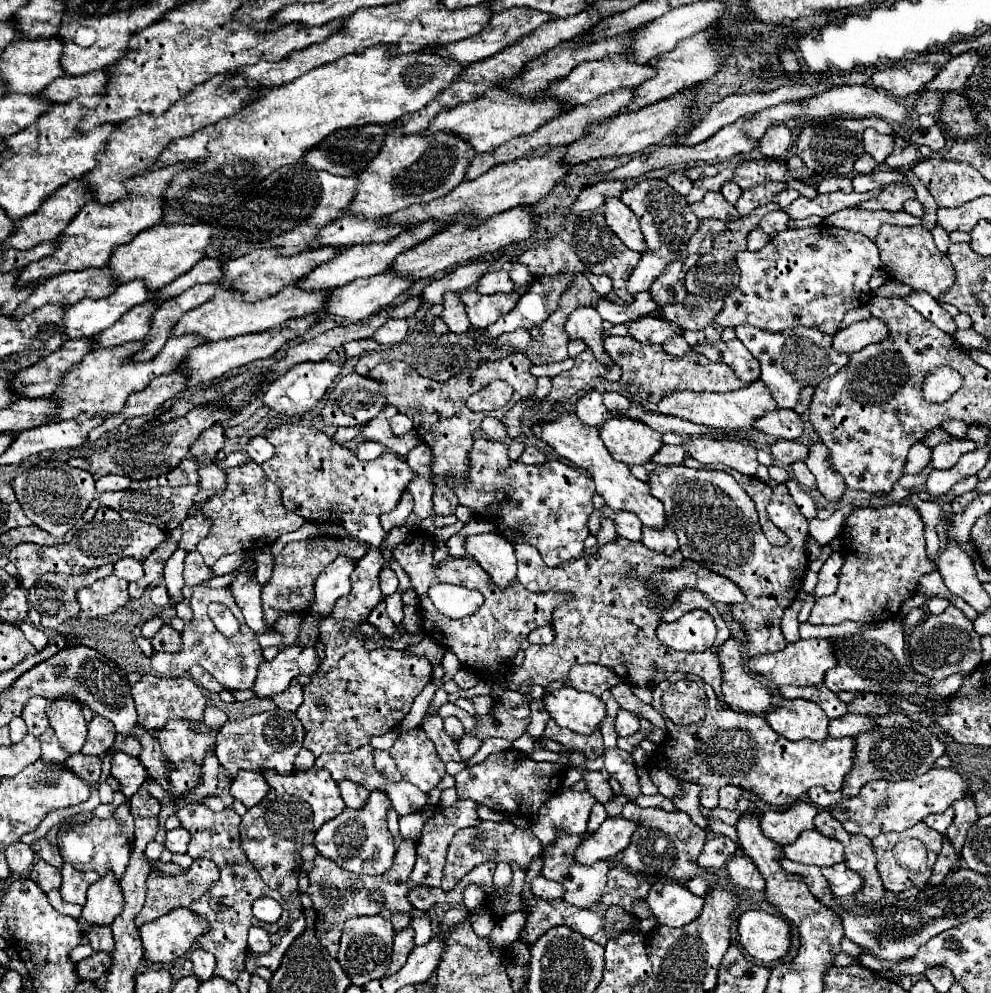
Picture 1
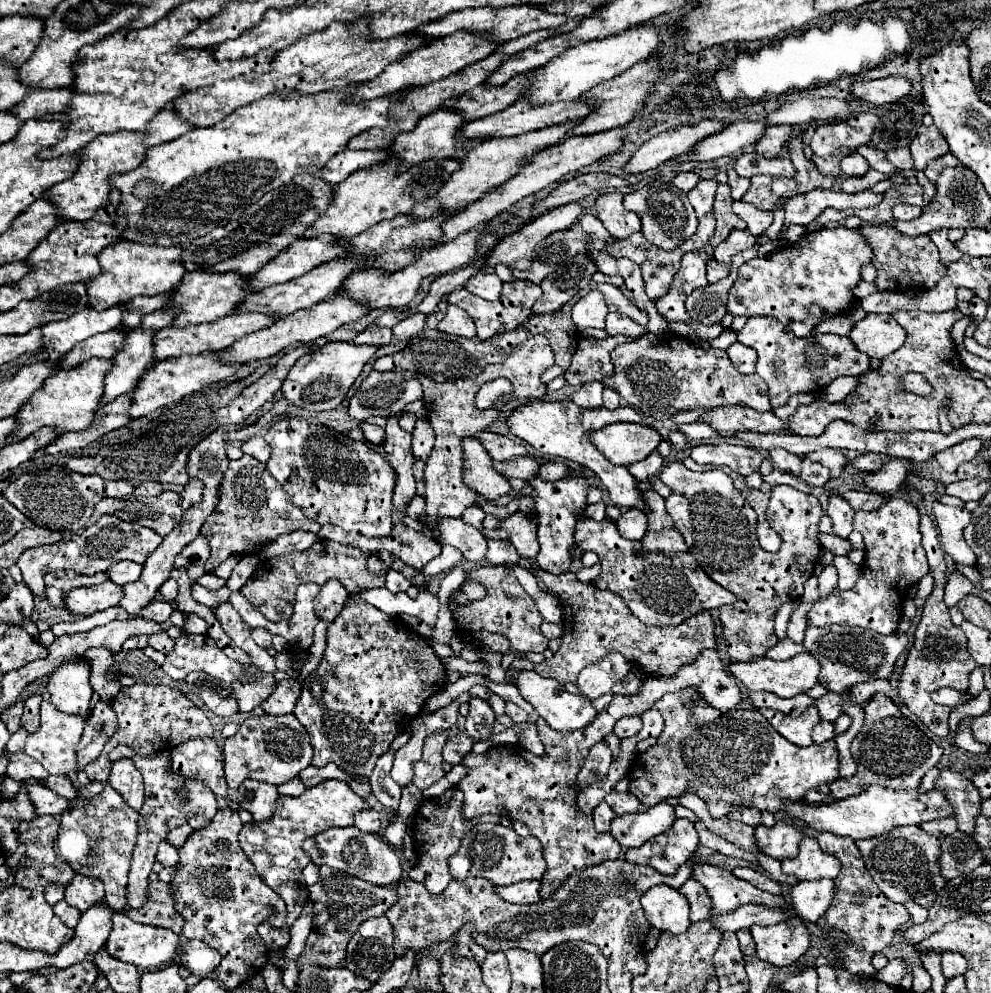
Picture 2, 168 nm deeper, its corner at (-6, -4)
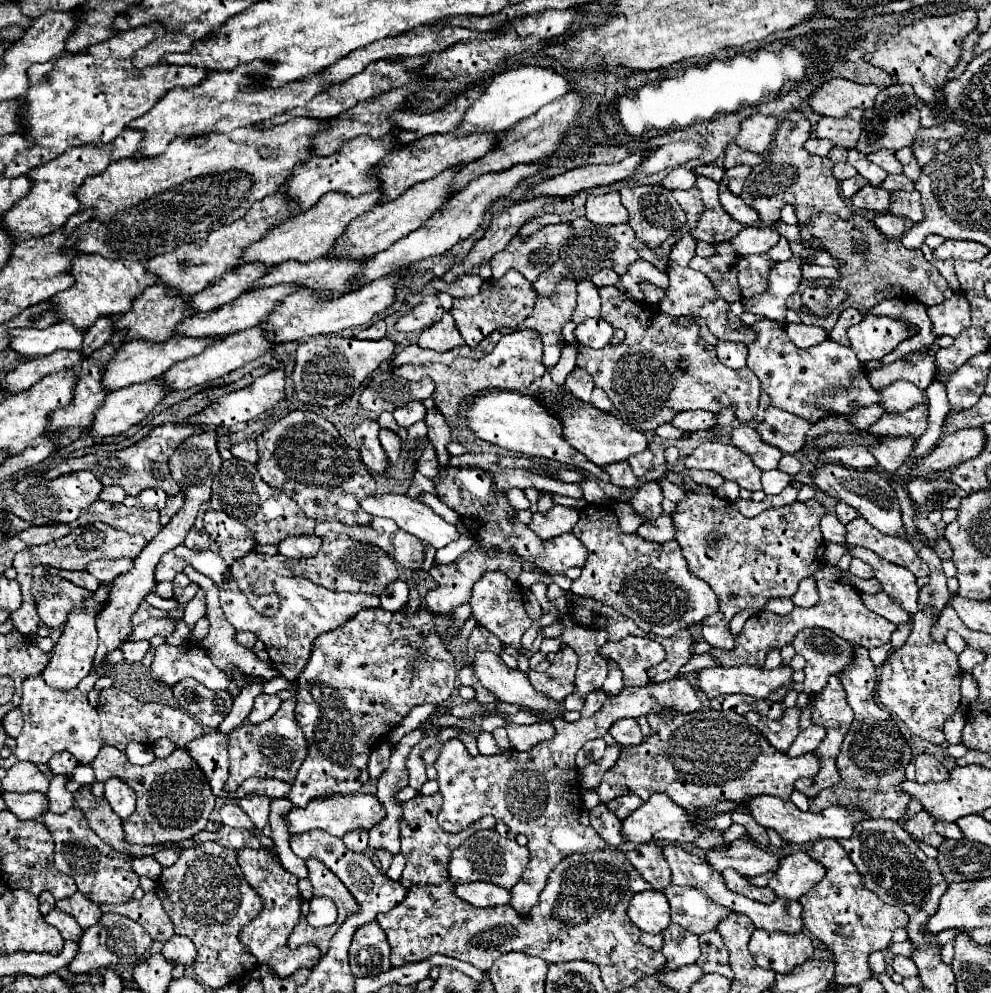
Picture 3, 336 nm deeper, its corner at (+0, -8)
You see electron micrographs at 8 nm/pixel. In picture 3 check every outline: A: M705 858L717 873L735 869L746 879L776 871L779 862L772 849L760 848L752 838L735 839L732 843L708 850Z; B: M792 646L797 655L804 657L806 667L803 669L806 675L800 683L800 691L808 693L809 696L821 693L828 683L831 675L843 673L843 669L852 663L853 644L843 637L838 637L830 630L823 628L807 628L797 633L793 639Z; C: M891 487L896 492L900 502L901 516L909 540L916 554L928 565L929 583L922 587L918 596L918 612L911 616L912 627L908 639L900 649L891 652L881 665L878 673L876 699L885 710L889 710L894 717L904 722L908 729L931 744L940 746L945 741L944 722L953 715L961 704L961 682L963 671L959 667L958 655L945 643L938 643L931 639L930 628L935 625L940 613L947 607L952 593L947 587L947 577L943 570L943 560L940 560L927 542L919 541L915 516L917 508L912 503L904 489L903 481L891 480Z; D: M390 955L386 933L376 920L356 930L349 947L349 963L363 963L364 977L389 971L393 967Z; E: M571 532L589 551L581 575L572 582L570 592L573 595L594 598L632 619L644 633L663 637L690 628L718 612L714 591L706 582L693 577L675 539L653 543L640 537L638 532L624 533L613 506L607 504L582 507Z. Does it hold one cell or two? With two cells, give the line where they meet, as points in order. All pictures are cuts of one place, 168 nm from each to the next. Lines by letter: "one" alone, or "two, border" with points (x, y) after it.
A: one
B: one
C: one
D: one
E: one

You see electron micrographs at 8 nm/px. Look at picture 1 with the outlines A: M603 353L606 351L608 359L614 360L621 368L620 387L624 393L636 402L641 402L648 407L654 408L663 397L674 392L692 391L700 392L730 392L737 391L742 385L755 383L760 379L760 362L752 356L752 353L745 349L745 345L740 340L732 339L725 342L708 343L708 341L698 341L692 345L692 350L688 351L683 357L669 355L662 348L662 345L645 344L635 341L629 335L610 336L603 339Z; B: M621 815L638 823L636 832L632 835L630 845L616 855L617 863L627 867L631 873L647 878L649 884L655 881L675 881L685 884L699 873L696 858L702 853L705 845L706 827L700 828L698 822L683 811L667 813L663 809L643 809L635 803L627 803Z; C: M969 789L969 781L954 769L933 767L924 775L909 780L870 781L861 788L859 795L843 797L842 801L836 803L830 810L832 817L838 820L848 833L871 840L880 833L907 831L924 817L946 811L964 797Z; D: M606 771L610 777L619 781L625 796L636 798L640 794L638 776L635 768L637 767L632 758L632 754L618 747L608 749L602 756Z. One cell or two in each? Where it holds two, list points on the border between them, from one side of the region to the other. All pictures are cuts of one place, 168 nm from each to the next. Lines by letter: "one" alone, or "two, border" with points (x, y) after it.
A: two, border (692, 350), (703, 354), (713, 362), (719, 361), (727, 364), (742, 384)
B: one
C: one
D: one

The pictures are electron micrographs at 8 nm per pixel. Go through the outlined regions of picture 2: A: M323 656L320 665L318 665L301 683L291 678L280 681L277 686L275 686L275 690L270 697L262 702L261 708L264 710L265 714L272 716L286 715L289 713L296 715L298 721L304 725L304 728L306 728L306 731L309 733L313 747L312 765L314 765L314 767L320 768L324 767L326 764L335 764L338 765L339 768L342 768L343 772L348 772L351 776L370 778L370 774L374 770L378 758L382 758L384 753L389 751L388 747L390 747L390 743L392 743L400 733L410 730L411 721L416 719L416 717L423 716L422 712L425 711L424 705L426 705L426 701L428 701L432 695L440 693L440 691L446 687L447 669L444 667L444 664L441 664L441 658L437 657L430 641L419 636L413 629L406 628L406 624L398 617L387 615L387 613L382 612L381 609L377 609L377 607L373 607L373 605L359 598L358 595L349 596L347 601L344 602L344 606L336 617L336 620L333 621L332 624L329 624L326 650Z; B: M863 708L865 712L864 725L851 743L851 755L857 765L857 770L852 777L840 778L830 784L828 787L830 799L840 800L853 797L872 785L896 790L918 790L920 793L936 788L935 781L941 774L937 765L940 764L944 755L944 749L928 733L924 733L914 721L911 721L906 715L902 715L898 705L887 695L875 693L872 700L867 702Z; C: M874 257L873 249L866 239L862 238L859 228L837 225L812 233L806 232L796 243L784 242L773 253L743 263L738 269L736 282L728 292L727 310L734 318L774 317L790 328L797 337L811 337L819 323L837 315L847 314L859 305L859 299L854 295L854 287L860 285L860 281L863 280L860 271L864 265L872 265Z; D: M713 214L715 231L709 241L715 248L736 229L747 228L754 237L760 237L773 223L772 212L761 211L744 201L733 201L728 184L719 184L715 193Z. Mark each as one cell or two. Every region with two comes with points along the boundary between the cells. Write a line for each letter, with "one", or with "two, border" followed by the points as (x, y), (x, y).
A: two, border (301, 683), (300, 693), (293, 706), (293, 712)
B: two, border (936, 766), (919, 781), (917, 789)
C: one
D: two, border (733, 201), (731, 203), (732, 209), (745, 222), (747, 227)

